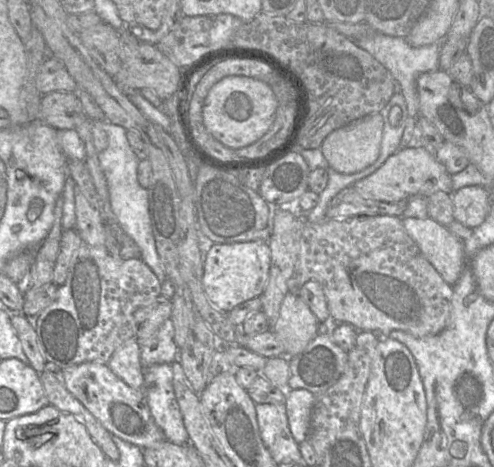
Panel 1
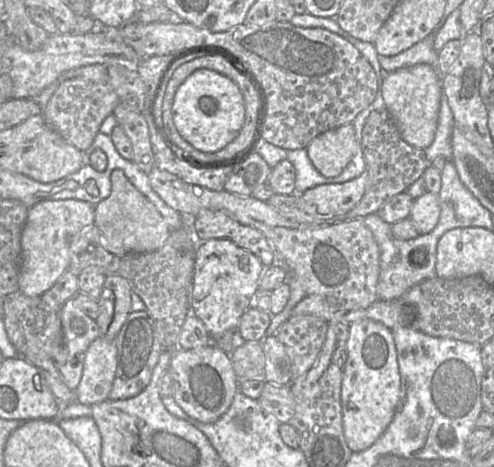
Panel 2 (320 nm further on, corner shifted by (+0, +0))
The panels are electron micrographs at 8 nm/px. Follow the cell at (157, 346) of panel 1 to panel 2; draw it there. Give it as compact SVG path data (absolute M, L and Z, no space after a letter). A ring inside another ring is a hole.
M130 312L115 338L117 347L117 368L110 400L124 400L137 396L149 384L153 370L162 351L153 319L148 312Z

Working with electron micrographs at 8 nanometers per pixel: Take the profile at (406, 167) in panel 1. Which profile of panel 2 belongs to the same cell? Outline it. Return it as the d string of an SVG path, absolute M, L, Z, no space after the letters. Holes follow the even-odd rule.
M366 170L357 178L344 183L322 184L307 189L302 199L315 206L319 214L345 215L362 199L367 184Z

